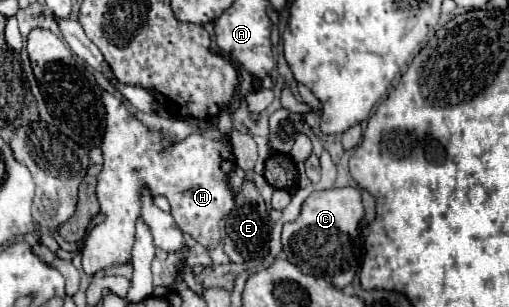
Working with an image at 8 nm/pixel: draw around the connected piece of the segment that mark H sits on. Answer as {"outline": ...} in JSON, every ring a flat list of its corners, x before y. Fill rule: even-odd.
{"outline":[[103,91,103,105,107,113,107,129,103,137,103,169,97,177,97,201,101,207,101,213,105,215,105,221,91,229,91,233,85,239,83,245,83,271,89,275,95,275,101,269,123,265,131,261,131,247,135,241,137,213,141,211,141,185,147,185,153,195,165,195,171,203,171,215,181,227,183,233,189,233,197,243,201,243,205,249,215,249,221,241,221,217,229,215,229,211,235,207,235,195,227,187,227,173,233,169,233,153,221,139,207,139,203,135,189,135,183,141,167,143,161,133,155,133,147,129,127,107,121,99,115,95]]}

